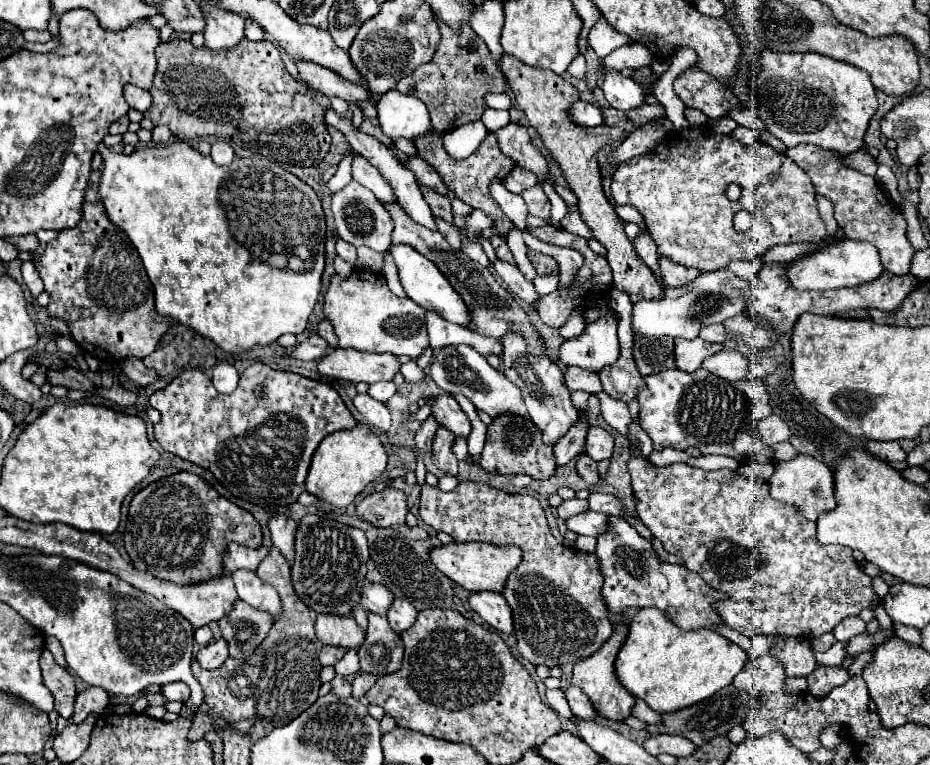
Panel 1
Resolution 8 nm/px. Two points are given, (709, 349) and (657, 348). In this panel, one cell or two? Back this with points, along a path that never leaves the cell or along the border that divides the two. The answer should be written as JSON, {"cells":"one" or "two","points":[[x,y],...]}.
{"cells":"two","points":[[675,338],[674,353],[677,368]]}

